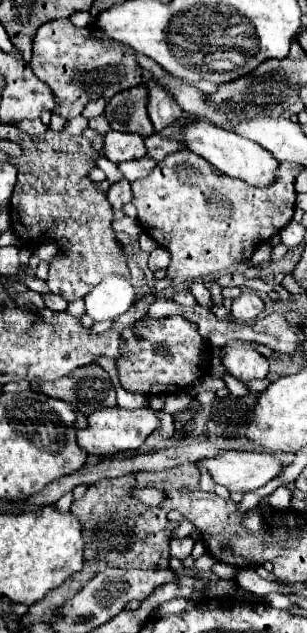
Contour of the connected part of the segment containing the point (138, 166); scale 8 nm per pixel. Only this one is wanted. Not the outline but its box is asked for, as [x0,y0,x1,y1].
[118,157,156,183]

